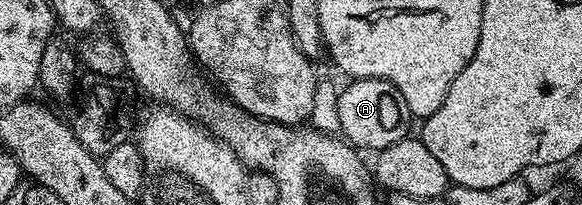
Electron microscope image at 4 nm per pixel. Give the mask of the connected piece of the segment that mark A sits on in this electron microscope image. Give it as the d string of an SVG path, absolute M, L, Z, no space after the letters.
M355 79L346 84L345 88L337 91L339 125L340 134L352 146L362 152L376 153L387 149L387 145L395 145L395 141L404 139L410 134L411 116L407 109L407 101L403 101L399 89L395 89L391 81Z

